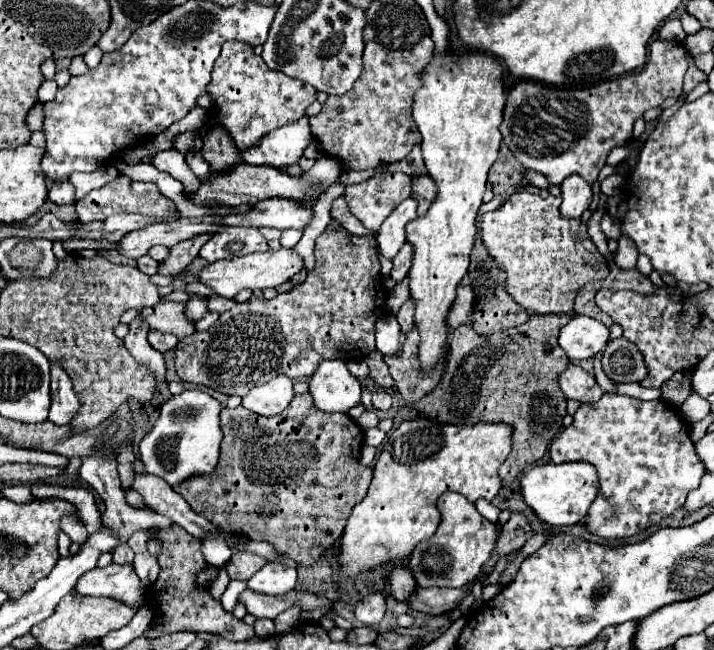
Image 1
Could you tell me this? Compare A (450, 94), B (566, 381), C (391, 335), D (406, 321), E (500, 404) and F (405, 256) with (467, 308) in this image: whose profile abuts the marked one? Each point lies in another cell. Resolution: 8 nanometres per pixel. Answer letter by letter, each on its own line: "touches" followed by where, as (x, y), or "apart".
A: touches (450, 307)
B: apart
C: apart
D: apart
E: touches (462, 324)
F: apart

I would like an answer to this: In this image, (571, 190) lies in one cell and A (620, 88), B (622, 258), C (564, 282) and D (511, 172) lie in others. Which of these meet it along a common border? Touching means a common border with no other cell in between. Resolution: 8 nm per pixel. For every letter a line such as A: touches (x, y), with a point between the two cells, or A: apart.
A: touches (579, 176)
B: apart
C: touches (561, 215)
D: apart

